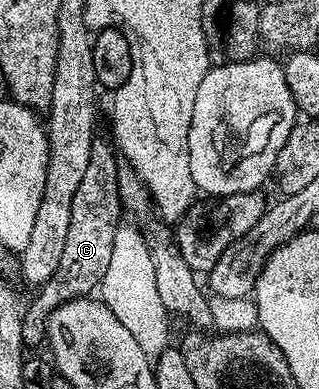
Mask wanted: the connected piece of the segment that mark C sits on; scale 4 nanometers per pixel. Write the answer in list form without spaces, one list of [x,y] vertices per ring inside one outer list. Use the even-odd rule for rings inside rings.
[[[95,136],[91,156],[88,159],[87,170],[83,174],[76,194],[72,197],[71,216],[68,221],[67,238],[64,241],[63,254],[60,256],[56,271],[48,281],[35,292],[36,297],[27,304],[22,315],[22,344],[42,345],[46,336],[47,319],[52,312],[61,304],[66,304],[70,300],[83,299],[91,296],[102,283],[104,274],[108,271],[109,262],[112,257],[112,244],[115,241],[115,233],[119,226],[118,217],[122,214],[121,195],[119,193],[119,173],[120,166],[115,146],[102,136]]]

